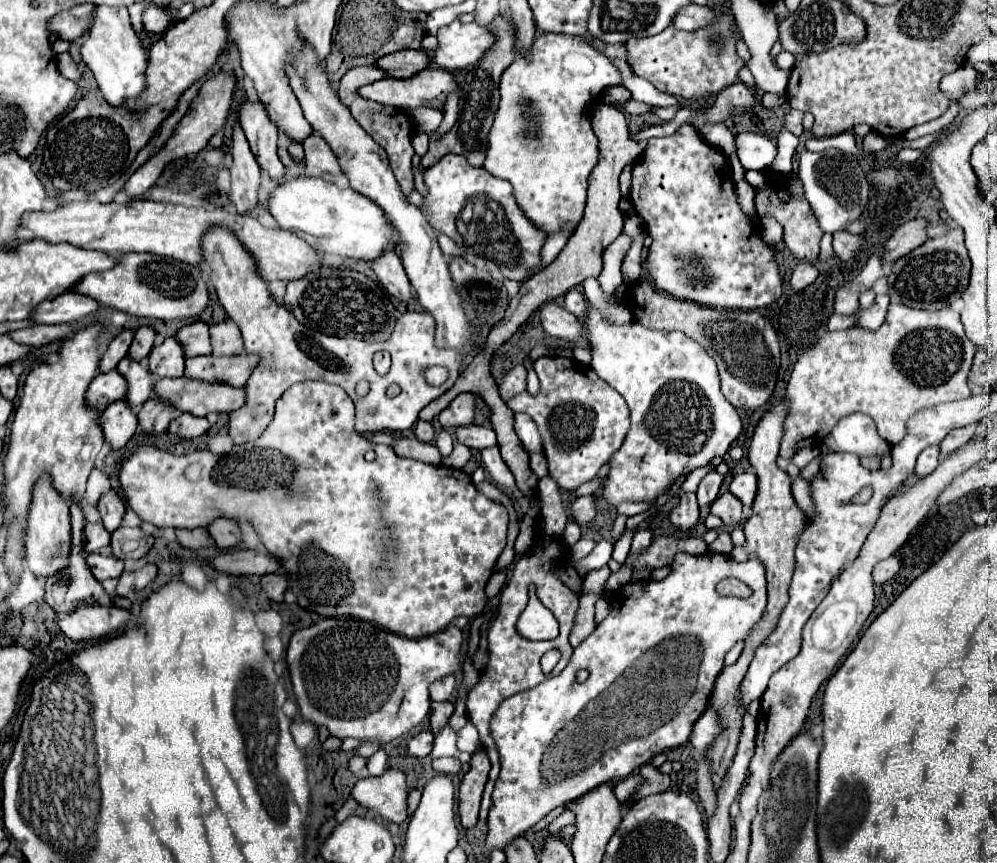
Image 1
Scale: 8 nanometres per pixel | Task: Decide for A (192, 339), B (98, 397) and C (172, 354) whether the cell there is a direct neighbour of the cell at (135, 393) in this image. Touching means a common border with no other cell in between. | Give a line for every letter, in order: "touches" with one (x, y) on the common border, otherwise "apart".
A: apart
B: touches (125, 380)
C: touches (150, 370)

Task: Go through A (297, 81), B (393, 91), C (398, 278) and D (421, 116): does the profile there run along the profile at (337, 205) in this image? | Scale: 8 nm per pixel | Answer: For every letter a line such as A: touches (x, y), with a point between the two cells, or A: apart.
A: touches (379, 208)
B: apart
C: touches (384, 250)
D: apart

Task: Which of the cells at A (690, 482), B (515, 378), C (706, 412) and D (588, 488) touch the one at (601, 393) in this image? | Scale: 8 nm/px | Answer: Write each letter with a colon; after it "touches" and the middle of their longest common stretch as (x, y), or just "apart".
A: apart
B: touches (515, 395)
C: touches (625, 402)
D: touches (592, 478)

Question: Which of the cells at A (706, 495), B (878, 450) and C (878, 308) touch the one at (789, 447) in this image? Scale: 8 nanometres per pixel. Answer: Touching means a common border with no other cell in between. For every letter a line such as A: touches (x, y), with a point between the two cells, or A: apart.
A: apart
B: touches (871, 420)
C: touches (883, 321)

